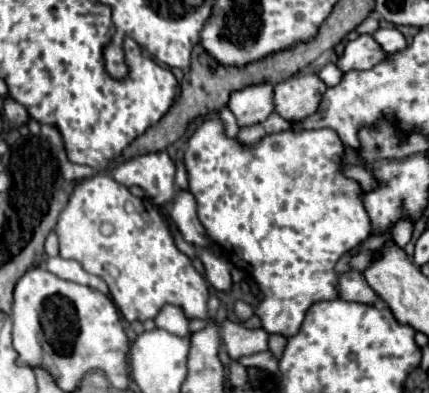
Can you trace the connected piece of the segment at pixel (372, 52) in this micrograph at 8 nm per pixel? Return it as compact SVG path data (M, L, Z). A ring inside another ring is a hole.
M361 34L345 46L343 56L337 60L337 68L345 74L349 70L369 70L375 64L387 60L387 52L375 42L371 34Z

